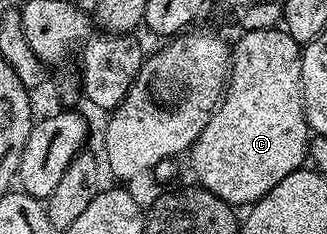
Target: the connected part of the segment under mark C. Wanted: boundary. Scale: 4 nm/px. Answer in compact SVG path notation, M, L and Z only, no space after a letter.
M282 27L243 32L231 50L231 78L219 107L209 118L205 130L189 149L191 168L198 183L217 198L232 206L256 204L281 178L304 167L309 156L309 129L303 109L303 79L301 46Z

